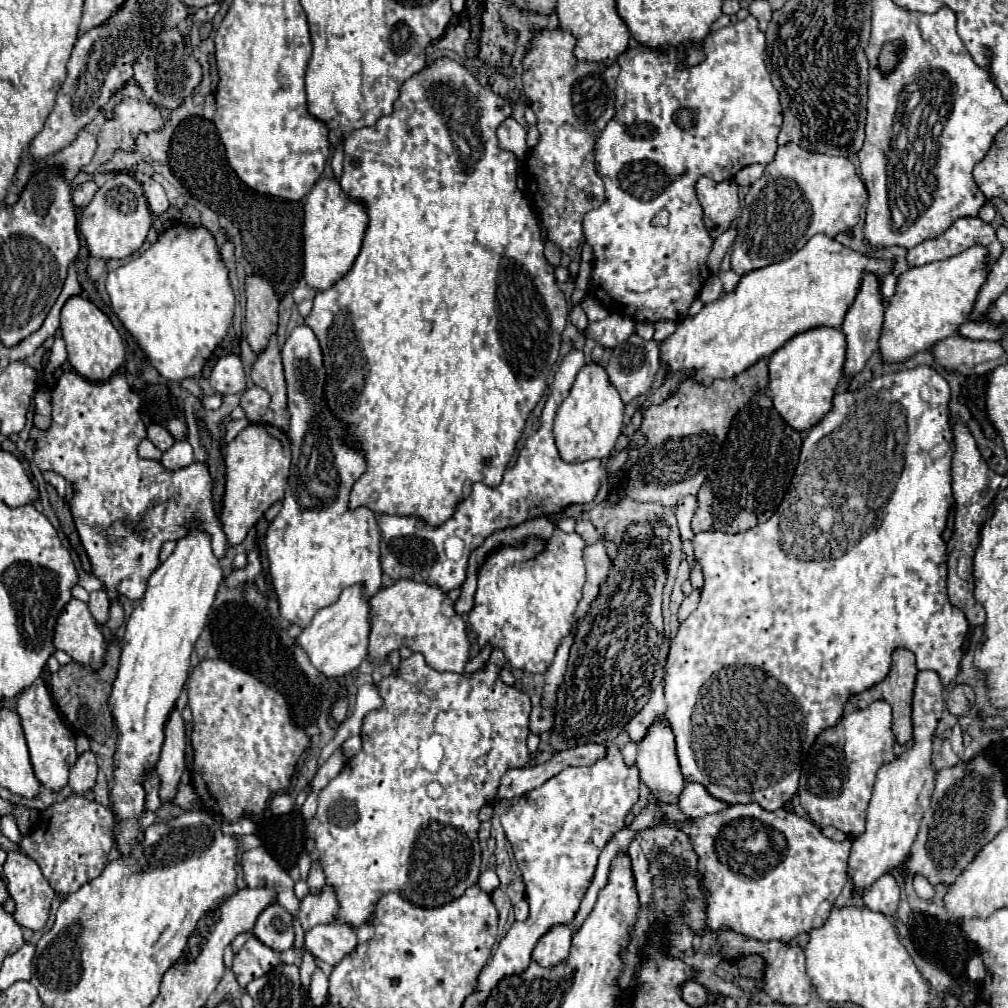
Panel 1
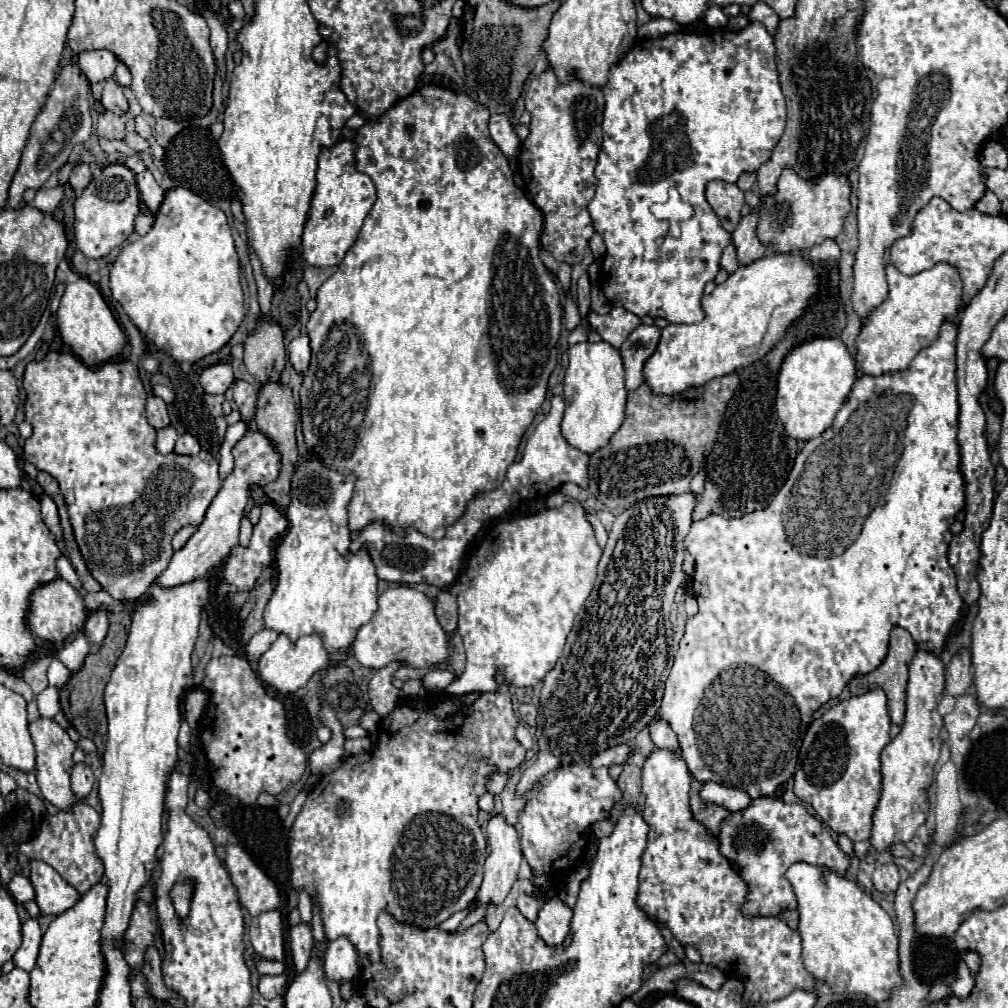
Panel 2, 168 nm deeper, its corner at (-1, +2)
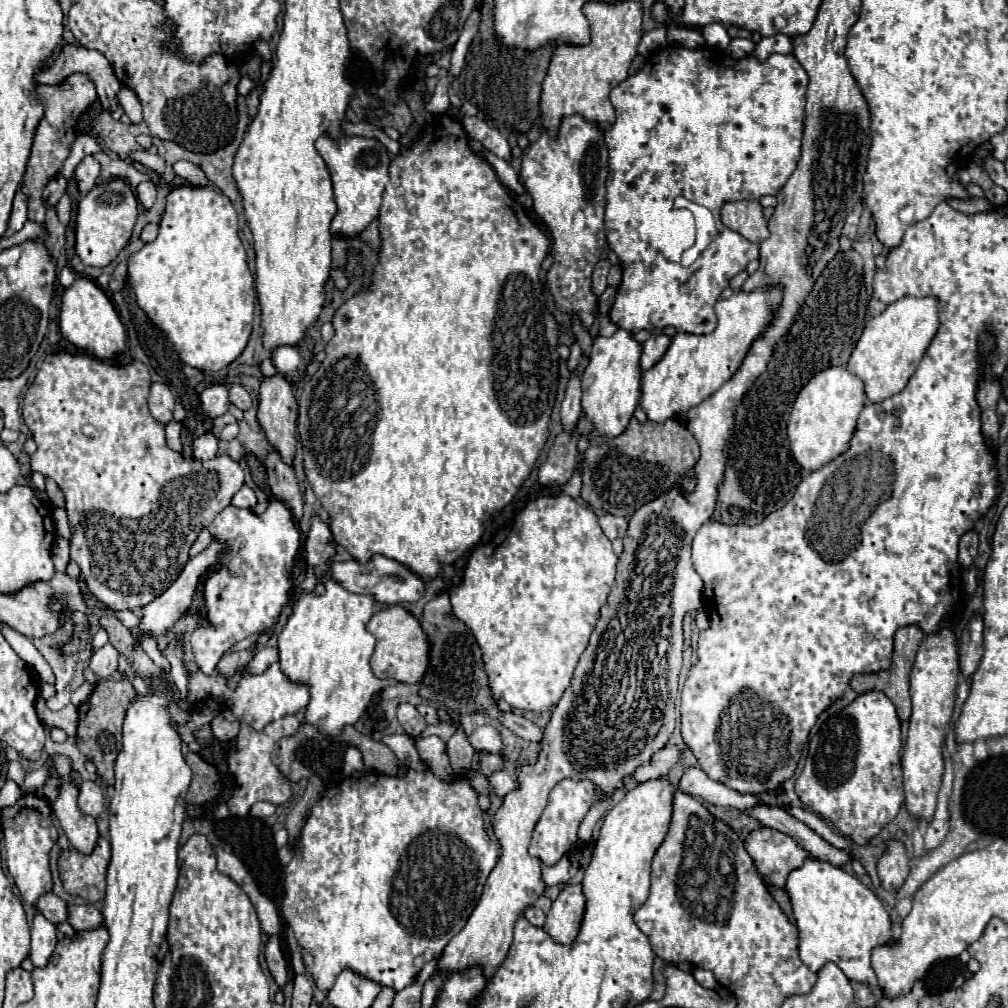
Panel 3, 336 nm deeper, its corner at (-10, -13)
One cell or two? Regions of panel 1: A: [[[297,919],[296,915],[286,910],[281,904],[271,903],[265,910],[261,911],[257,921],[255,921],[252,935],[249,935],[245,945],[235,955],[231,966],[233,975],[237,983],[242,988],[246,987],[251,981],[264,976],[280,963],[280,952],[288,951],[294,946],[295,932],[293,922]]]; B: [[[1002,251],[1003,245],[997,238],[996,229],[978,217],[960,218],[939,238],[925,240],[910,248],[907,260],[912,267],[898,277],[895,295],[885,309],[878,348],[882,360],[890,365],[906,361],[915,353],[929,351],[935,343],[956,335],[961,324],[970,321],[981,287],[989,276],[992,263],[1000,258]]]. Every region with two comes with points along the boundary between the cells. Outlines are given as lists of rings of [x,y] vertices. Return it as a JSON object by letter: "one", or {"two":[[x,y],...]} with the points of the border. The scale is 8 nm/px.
{"A":{"two":[[252,935],[258,937],[278,953]]},"B":{"two":[[991,263],[987,259],[988,250],[980,243],[973,243],[955,255],[912,267]]}}

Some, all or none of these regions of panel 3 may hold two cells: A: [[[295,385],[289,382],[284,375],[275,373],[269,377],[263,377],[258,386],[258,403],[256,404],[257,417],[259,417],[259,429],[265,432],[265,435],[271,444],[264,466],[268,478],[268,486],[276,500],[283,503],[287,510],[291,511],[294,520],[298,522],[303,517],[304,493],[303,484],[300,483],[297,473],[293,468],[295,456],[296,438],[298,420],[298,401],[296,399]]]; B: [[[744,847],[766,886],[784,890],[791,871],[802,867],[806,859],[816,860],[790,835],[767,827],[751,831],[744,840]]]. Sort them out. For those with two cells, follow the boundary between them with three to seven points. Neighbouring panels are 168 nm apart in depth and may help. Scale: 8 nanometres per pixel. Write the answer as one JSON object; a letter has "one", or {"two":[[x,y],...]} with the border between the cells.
{"A":{"two":[[272,445],[286,462],[292,464]]},"B":"one"}

